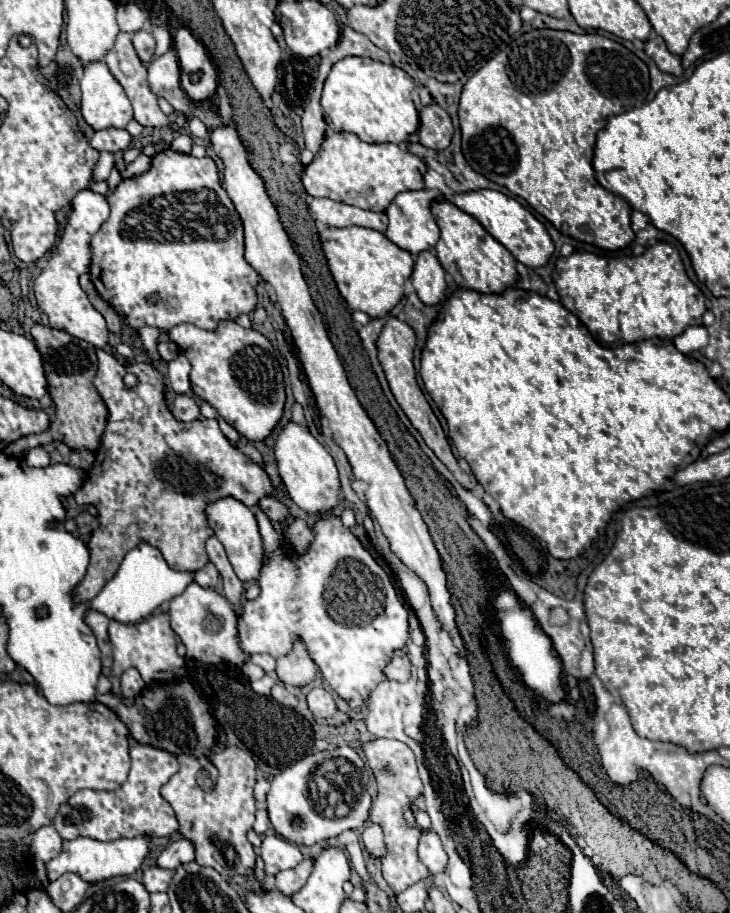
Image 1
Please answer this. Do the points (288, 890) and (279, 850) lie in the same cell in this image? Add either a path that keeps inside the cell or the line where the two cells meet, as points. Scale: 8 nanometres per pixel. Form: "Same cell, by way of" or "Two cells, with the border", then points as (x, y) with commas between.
Two cells, with the border (272, 879), (283, 870), (290, 870), (296, 868), (305, 859)

